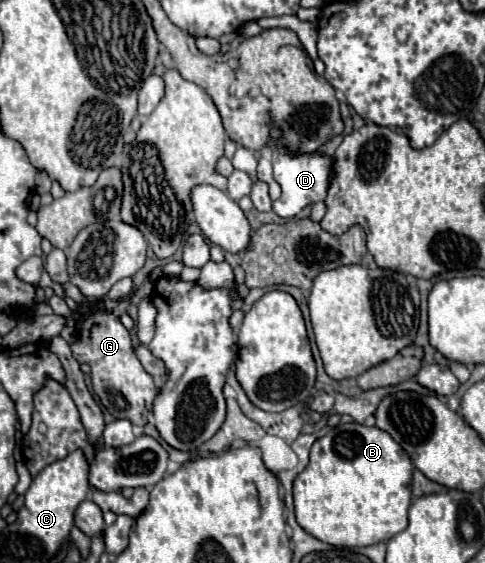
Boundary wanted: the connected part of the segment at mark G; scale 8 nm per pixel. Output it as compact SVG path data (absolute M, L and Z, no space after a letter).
M146 281L142 287L136 289L136 295L132 299L120 301L120 305L110 313L94 311L86 317L80 319L78 323L78 339L72 343L72 353L80 363L90 363L92 371L92 385L94 393L100 397L102 405L116 417L116 419L130 419L134 425L144 427L148 425L148 417L152 413L152 403L158 397L160 389L156 387L154 379L150 373L144 371L142 363L138 361L132 345L130 345L130 335L128 331L116 321L118 315L126 313L130 305L138 305L144 297L152 293L150 281Z

